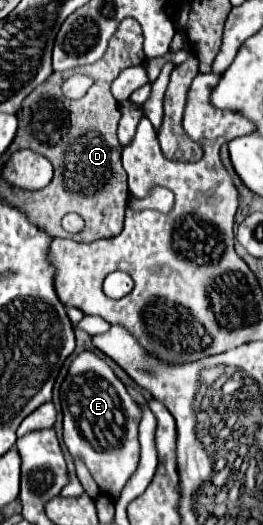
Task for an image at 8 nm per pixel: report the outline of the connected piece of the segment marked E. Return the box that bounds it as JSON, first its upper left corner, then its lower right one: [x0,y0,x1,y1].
[60,352,140,498]

